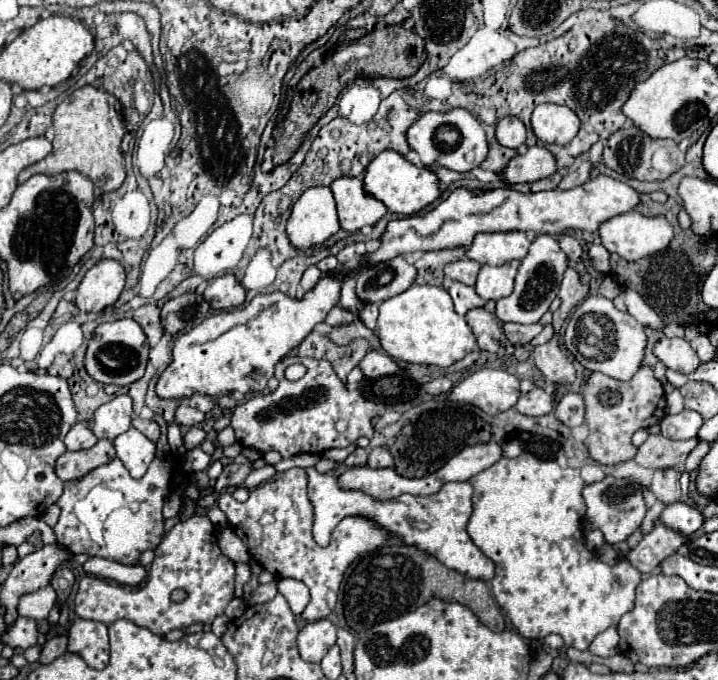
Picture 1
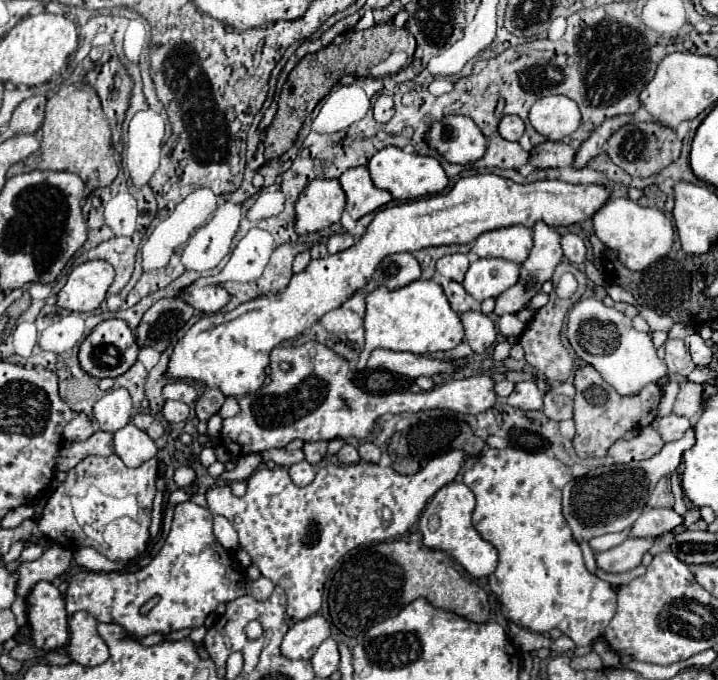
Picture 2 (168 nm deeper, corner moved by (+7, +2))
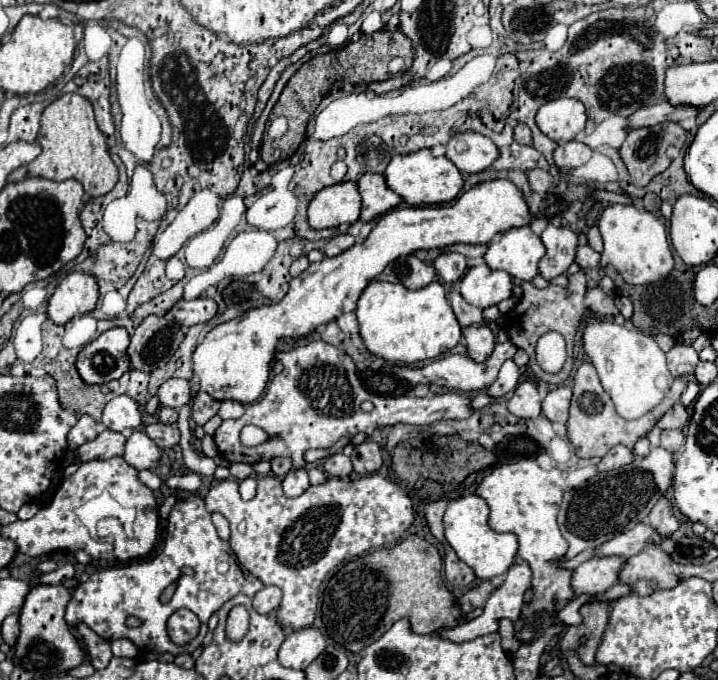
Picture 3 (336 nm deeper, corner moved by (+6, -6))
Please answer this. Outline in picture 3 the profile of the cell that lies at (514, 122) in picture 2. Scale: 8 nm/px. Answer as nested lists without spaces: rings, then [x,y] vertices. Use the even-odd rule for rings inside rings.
[[[518,124],[514,128],[514,140],[518,144],[532,144],[532,134],[530,134],[530,128],[526,124]]]

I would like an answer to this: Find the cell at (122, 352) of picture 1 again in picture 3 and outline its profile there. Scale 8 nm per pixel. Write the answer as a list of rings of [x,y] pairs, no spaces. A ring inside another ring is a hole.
[[[110,328],[84,346],[76,358],[76,368],[86,384],[106,384],[118,380],[128,368],[130,336],[126,328]]]

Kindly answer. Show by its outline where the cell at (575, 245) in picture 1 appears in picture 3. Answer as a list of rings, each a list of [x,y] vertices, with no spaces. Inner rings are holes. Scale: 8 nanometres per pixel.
[[[578,246],[576,248],[576,260],[574,260],[582,270],[586,268],[598,268],[600,254],[594,252],[590,246]]]

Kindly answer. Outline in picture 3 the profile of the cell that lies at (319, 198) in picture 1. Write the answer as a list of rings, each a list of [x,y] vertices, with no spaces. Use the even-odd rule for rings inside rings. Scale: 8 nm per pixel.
[[[338,182],[322,188],[308,204],[308,222],[312,230],[354,224],[360,216],[360,194],[356,182]]]

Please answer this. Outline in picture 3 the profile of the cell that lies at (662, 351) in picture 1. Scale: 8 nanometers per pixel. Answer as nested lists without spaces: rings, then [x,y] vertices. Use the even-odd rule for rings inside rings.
[[[684,344],[672,346],[666,358],[668,358],[668,370],[672,372],[672,376],[690,376],[694,374],[694,368],[698,364],[696,350]]]

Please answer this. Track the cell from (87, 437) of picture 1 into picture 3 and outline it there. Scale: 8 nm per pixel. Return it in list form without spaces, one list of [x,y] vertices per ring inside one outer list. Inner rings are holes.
[[[80,416],[80,420],[76,422],[76,426],[70,430],[68,434],[68,450],[76,450],[80,448],[84,442],[94,440],[96,434],[96,422],[90,416]]]

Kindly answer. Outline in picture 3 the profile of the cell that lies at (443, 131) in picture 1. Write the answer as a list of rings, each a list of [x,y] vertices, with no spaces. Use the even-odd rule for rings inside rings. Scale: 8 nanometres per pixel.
[[[458,132],[446,146],[446,158],[454,162],[458,170],[474,174],[486,170],[498,158],[498,148],[478,132]]]

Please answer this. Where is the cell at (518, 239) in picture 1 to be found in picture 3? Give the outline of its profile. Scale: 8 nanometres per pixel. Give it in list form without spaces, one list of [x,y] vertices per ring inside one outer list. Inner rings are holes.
[[[528,226],[512,228],[490,240],[484,260],[494,270],[506,270],[518,280],[532,280],[538,274],[538,260],[546,248]]]

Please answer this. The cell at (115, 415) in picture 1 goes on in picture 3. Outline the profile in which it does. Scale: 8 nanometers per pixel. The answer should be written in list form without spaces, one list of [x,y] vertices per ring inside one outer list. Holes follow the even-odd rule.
[[[130,396],[112,398],[102,412],[102,424],[114,432],[134,430],[140,426],[140,422],[142,422],[140,408]]]

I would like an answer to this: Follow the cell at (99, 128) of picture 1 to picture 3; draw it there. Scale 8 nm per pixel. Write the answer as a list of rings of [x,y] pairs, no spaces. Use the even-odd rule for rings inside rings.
[[[64,94],[58,100],[54,100],[50,106],[46,106],[46,110],[42,112],[38,142],[42,146],[42,154],[34,162],[14,170],[8,176],[8,182],[20,182],[30,176],[40,176],[40,178],[48,178],[56,182],[74,178],[82,182],[86,194],[92,198],[104,196],[116,186],[118,168],[108,154],[106,138],[96,126],[92,102],[88,98],[80,94]]]

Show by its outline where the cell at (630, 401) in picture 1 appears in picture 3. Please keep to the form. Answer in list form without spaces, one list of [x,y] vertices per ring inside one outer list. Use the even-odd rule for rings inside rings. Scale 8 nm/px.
[[[582,364],[574,376],[574,396],[572,396],[570,418],[568,418],[568,436],[576,448],[576,454],[580,458],[602,458],[616,444],[624,444],[624,446],[632,448],[634,442],[640,436],[648,434],[648,430],[680,400],[680,394],[684,392],[684,388],[686,388],[686,382],[682,378],[676,378],[670,392],[666,394],[666,398],[654,410],[646,412],[644,416],[640,416],[636,420],[626,420],[614,410],[610,396],[600,386],[600,378],[596,374],[596,368],[592,364]]]

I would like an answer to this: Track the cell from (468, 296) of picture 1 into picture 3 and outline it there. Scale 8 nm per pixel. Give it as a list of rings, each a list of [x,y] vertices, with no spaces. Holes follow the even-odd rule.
[[[458,290],[448,292],[448,302],[450,302],[460,326],[472,326],[472,324],[482,324],[484,322],[482,310],[472,306],[472,304],[468,304]]]

